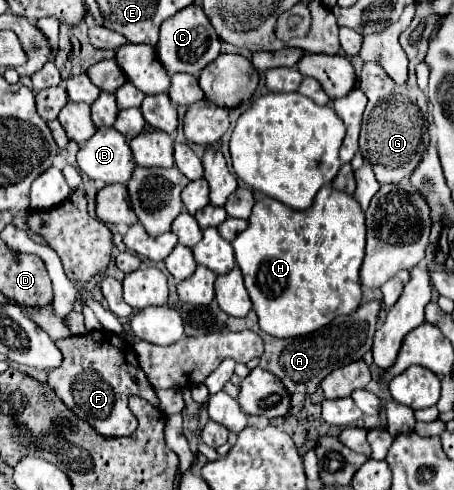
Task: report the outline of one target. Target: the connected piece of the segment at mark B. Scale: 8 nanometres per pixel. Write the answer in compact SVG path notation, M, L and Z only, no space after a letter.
M99 128L77 152L77 164L91 180L126 184L135 170L129 142L113 128Z

